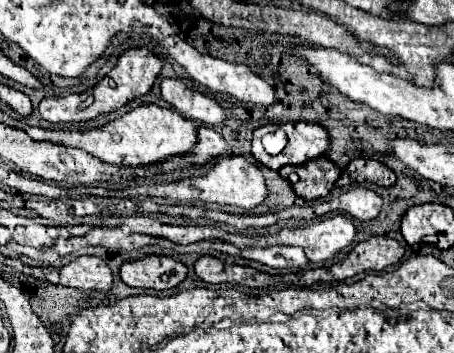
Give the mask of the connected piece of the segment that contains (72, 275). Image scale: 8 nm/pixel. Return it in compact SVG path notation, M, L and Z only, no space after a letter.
M80 256L62 268L24 268L24 274L30 274L52 284L70 286L78 290L100 290L108 292L112 288L112 272L102 258Z

